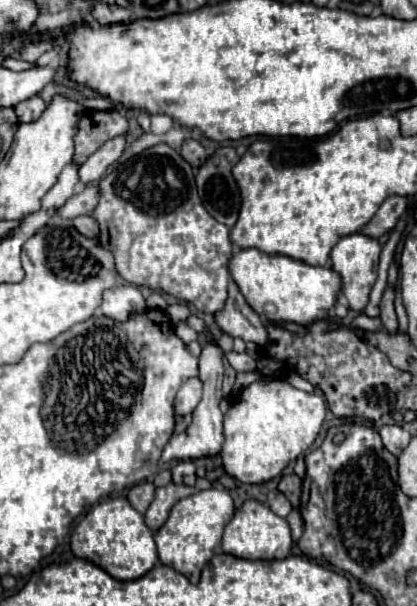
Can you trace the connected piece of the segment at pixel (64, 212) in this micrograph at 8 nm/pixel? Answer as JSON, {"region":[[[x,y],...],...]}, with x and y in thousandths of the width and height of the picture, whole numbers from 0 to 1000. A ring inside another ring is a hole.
{"region":[[[211,305],[201,312],[192,312],[182,322],[173,322],[139,348],[134,355],[144,361],[177,361],[187,355],[211,355],[225,338],[235,335],[235,309],[230,305]]]}

